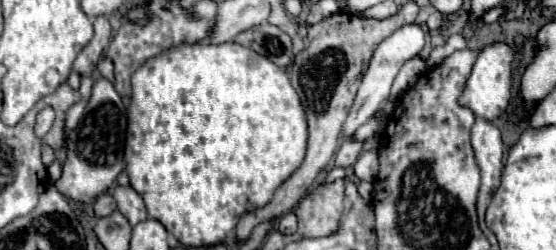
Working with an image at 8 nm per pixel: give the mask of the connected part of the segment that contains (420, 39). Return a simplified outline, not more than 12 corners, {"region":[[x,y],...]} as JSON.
{"region":[[400,27],[378,45],[344,137],[380,109],[408,59],[424,49],[426,31]]}

